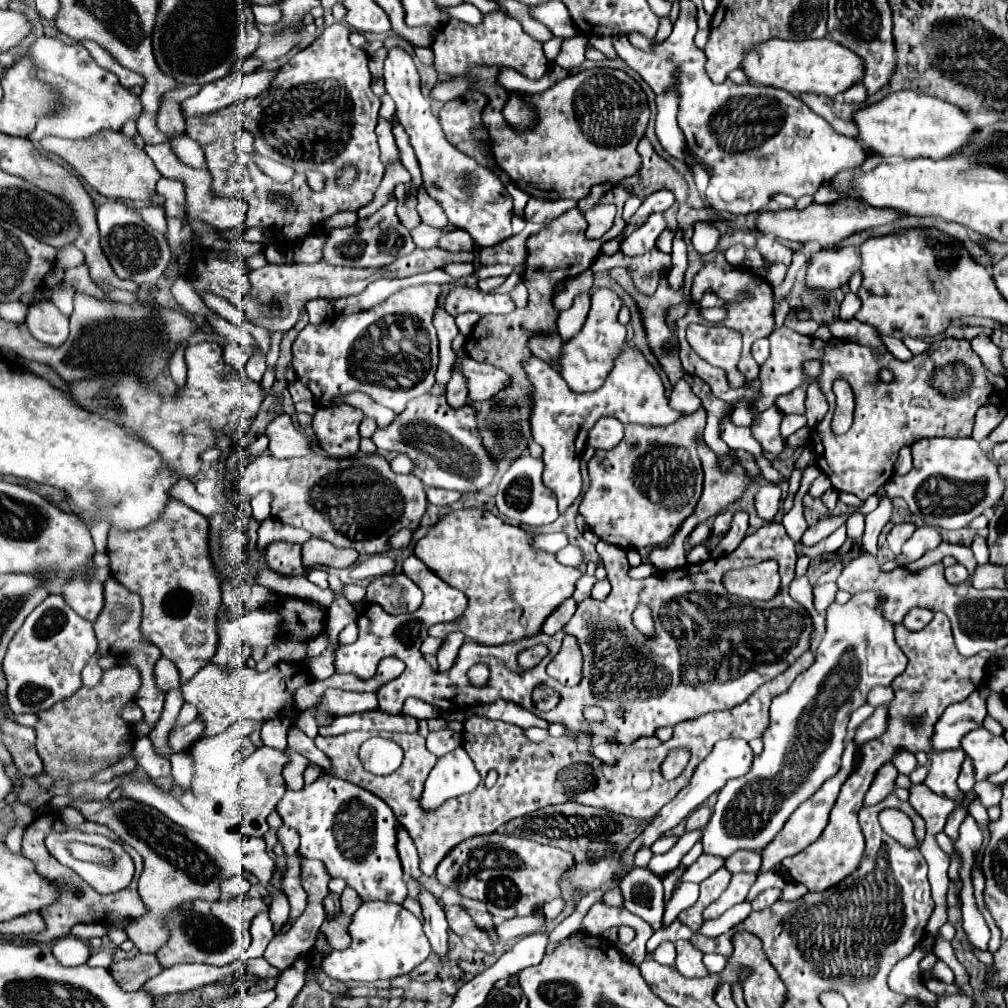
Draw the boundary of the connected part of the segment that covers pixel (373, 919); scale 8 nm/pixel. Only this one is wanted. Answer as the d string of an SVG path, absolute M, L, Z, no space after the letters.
M363 902L359 906L359 910L353 914L353 922L349 926L351 932L351 946L347 950L333 950L331 956L323 958L321 968L323 972L337 982L375 982L375 980L391 980L403 974L409 974L411 970L415 970L423 960L427 960L427 956L431 954L431 944L423 932L423 922L411 914L407 908L403 908L401 904L393 904L393 902Z

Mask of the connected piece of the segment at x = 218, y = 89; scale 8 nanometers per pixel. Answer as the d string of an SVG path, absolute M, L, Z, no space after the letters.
M257 68L249 74L231 72L221 80L205 84L199 94L187 98L181 104L181 112L185 116L199 116L227 108L243 100L245 96L255 98L263 94L267 88L271 88L271 80L275 80L275 74L279 72L281 68Z

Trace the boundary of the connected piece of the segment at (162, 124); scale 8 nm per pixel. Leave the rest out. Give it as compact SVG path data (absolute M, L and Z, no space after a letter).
M163 102L159 108L159 130L167 132L169 138L183 134L183 114L179 114L177 102Z

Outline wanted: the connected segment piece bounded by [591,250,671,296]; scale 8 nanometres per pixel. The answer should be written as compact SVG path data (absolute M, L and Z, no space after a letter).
M651 250L643 256L625 256L623 252L617 252L613 256L599 256L591 270L603 270L603 268L615 268L615 266L623 266L631 270L631 276L635 280L635 286L645 292L647 296L651 296L657 288L659 282L659 270L663 268L671 268L671 256L663 254L659 250Z

